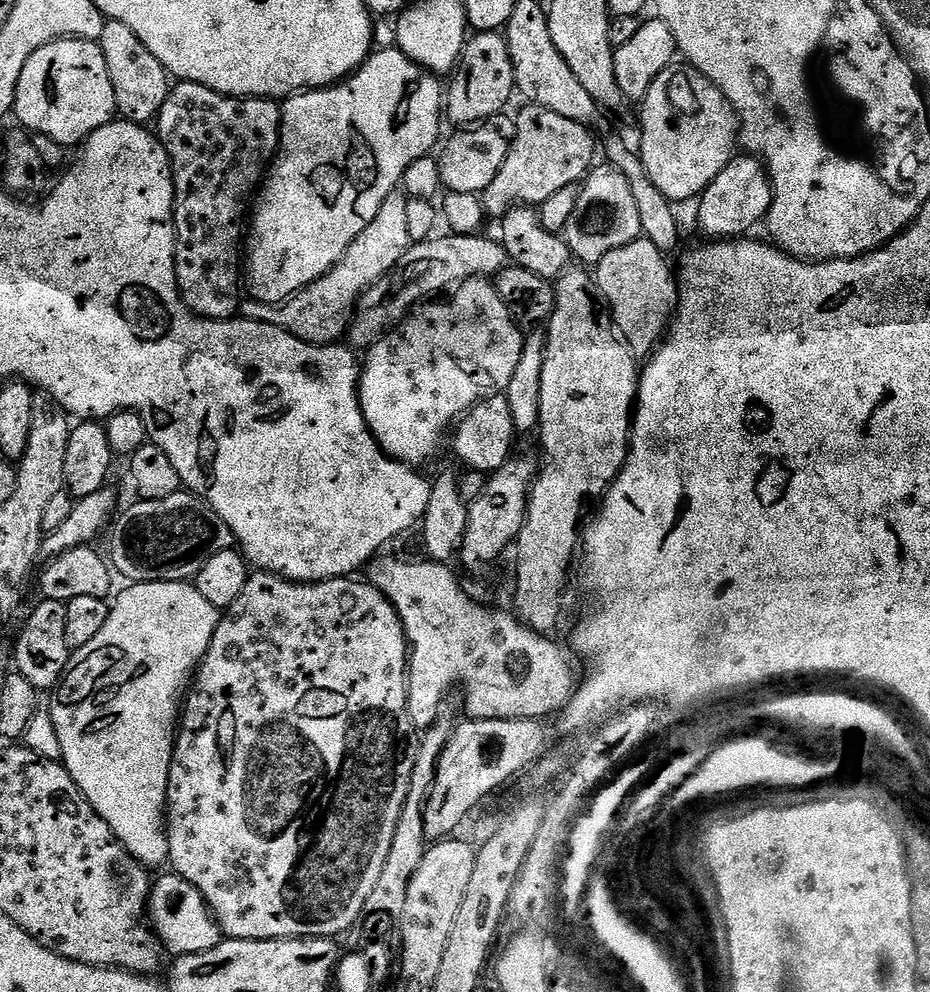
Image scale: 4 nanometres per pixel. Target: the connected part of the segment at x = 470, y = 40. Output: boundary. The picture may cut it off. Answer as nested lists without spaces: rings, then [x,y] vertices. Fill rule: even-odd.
[[[499,31],[476,32],[467,37],[460,62],[451,73],[452,85],[446,88],[446,116],[456,126],[479,126],[492,116],[501,115],[508,99],[516,92],[510,50]]]

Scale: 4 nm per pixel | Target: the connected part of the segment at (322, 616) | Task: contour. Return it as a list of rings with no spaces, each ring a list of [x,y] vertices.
[[[257,571],[249,575],[242,594],[221,615],[220,625],[214,630],[214,638],[204,655],[204,661],[194,673],[194,679],[186,693],[182,704],[182,715],[178,721],[176,746],[172,750],[172,765],[168,775],[168,802],[166,805],[166,831],[168,834],[168,859],[172,864],[171,871],[181,876],[190,886],[194,886],[204,895],[213,918],[220,923],[221,933],[230,940],[295,940],[310,936],[325,938],[339,937],[339,932],[351,929],[355,925],[362,906],[366,906],[366,898],[370,898],[370,890],[378,883],[378,874],[382,874],[382,866],[386,866],[386,854],[390,854],[390,842],[394,840],[394,830],[402,812],[402,806],[408,797],[408,783],[412,773],[414,759],[413,733],[396,732],[408,714],[408,640],[404,637],[404,627],[394,610],[394,606],[377,588],[367,582],[359,584],[356,578],[339,580],[323,580],[320,584],[298,584],[285,580],[283,576],[274,576],[270,572]]]

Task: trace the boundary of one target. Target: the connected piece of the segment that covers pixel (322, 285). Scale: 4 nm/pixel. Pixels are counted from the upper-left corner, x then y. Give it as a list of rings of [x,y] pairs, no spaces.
[[[397,190],[382,202],[382,210],[374,222],[350,242],[350,250],[342,254],[340,261],[322,278],[318,278],[301,292],[296,292],[282,304],[261,304],[258,300],[245,299],[240,305],[239,315],[245,320],[266,322],[294,334],[307,344],[335,344],[345,339],[348,325],[356,313],[356,302],[365,290],[374,286],[406,254],[413,244],[408,228],[406,206],[409,197]]]

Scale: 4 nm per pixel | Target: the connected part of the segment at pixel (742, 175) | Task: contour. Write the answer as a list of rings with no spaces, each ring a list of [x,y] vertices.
[[[752,154],[733,155],[730,163],[710,182],[706,191],[698,197],[700,204],[700,228],[708,238],[740,238],[748,232],[756,223],[767,217],[774,185],[770,179],[769,169],[763,159]]]

